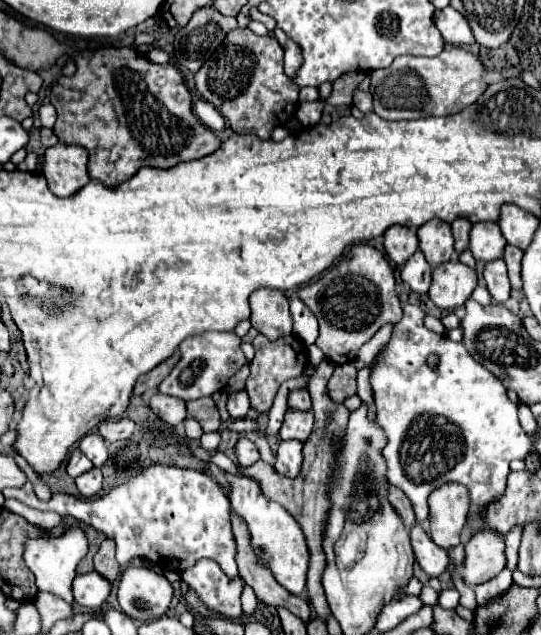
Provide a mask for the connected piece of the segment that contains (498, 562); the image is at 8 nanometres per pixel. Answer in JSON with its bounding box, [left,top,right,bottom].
[464,528,504,586]

